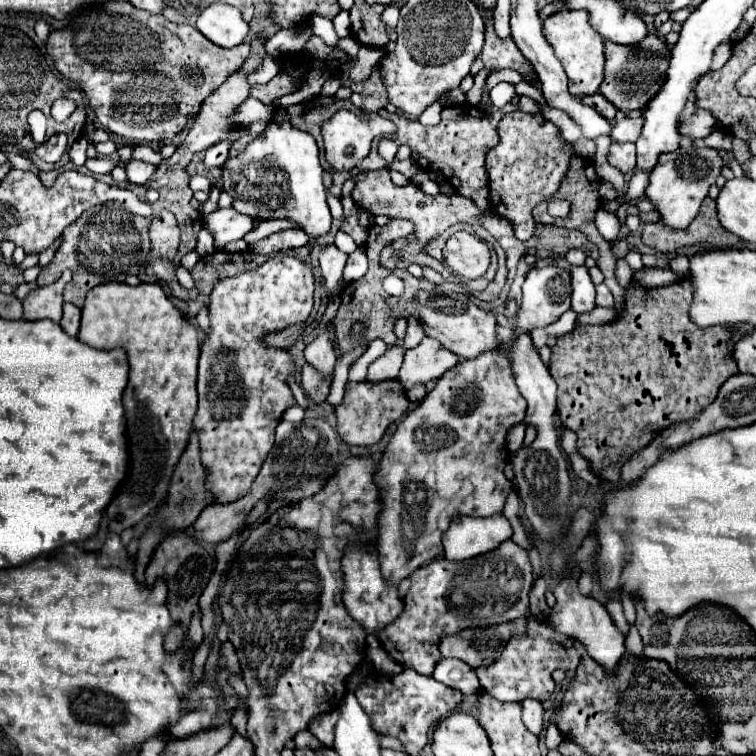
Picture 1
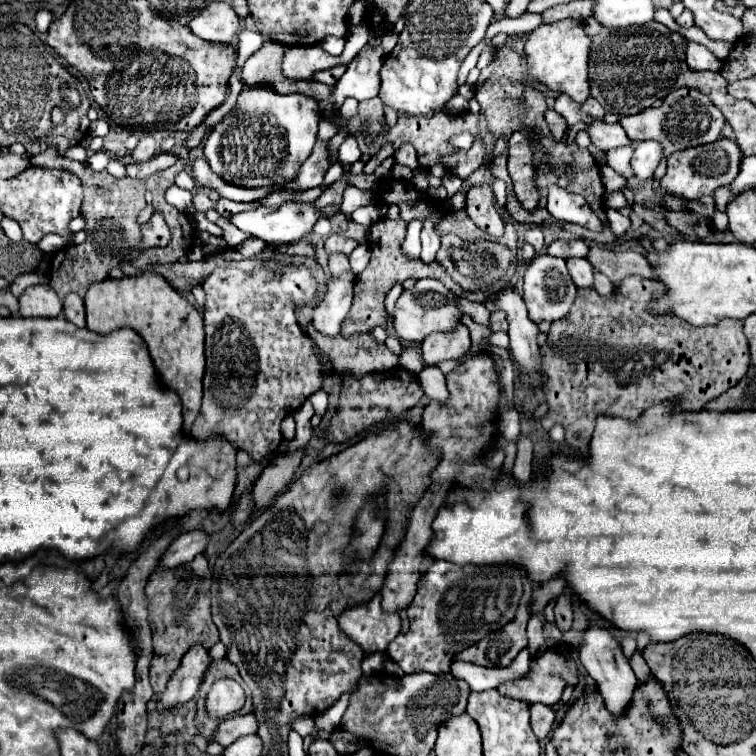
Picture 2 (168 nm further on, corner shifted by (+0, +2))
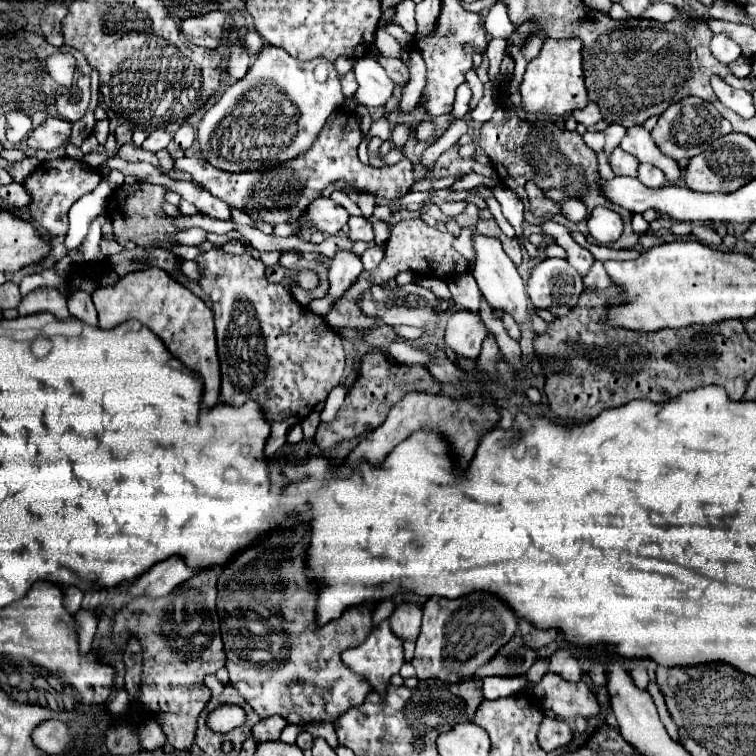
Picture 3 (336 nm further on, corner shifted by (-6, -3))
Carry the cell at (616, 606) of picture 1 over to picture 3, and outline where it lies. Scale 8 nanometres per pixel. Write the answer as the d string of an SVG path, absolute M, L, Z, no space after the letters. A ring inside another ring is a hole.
M626 659L628 663L630 663L630 675L632 675L632 679L634 679L634 683L638 685L638 687L642 687L642 689L646 689L646 685L648 685L648 675L646 675L646 661L642 659Z

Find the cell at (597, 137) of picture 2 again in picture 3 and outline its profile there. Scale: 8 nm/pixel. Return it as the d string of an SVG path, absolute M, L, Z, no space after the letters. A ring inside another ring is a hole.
M630 127L620 143L620 149L634 155L642 163L650 163L650 165L662 169L670 183L674 183L680 177L678 163L672 161L670 157L664 157L660 153L660 149L656 149L656 145L650 137L650 131L646 131L644 127Z

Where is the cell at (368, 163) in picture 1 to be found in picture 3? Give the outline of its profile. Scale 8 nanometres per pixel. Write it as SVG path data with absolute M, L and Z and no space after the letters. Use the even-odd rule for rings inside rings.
M420 121L420 123L416 123L416 127L414 127L414 137L418 139L418 141L430 141L432 137L434 137L434 133L436 133L436 127L434 127L434 123L432 121Z

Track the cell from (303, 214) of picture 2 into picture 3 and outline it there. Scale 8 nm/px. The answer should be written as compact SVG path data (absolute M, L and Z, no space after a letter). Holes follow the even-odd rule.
M318 197L298 219L288 219L288 225L300 229L310 225L324 235L336 235L348 223L348 217L350 215L342 205L338 205L330 197Z

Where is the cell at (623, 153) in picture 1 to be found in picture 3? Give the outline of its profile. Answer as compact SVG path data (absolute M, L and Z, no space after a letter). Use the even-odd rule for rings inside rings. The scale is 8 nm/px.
M620 147L614 149L612 157L610 157L610 167L616 175L628 175L628 177L636 177L636 169L638 169L638 159L624 153Z

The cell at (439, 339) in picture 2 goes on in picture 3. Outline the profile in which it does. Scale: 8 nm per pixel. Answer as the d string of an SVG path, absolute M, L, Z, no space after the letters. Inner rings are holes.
M454 311L446 325L444 347L458 357L476 359L480 355L482 341L486 339L486 327L472 311Z

